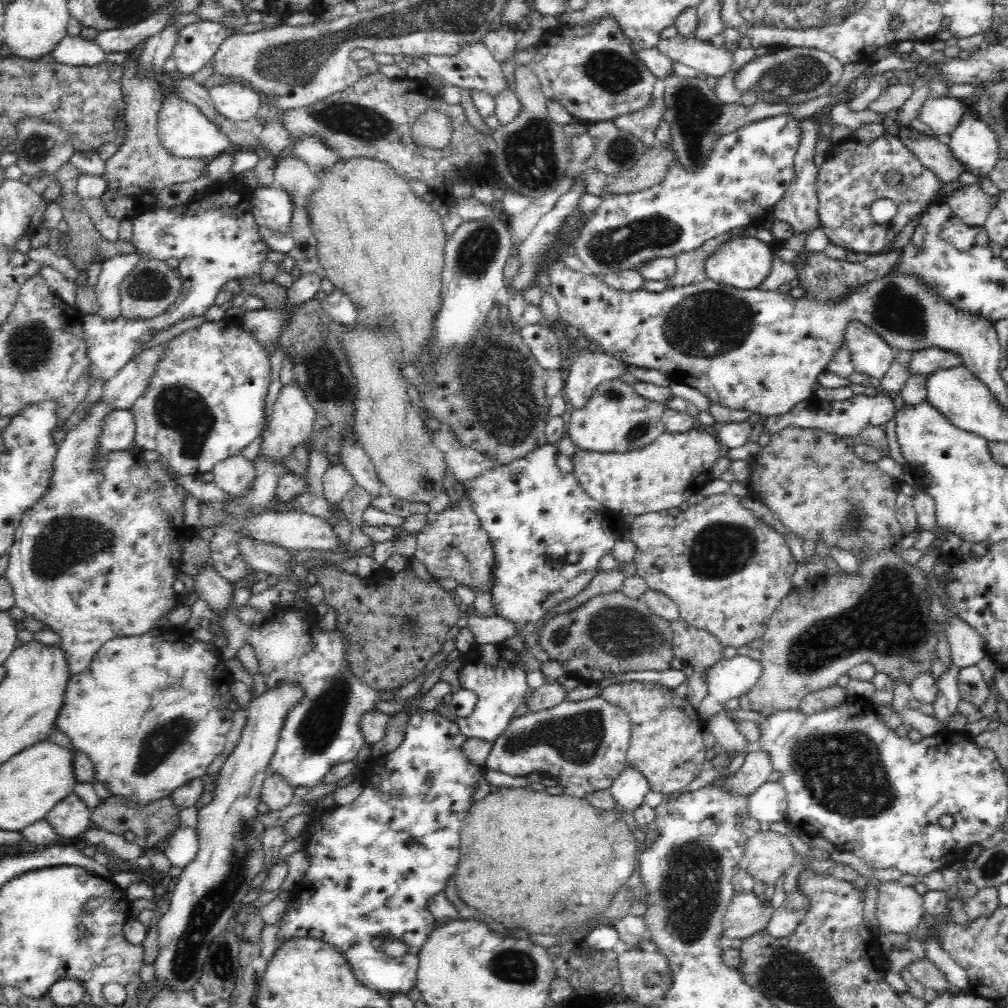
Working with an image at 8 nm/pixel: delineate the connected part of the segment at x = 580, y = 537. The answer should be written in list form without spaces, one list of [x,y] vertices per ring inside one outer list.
[[[547,442],[526,456],[503,464],[496,470],[484,472],[480,478],[462,485],[468,491],[472,509],[492,545],[490,617],[500,617],[512,623],[524,650],[533,655],[542,650],[540,632],[546,624],[546,616],[552,609],[579,596],[588,588],[601,571],[602,556],[613,554],[614,545],[624,531],[619,513],[590,497],[574,473],[564,473],[558,469],[554,460],[556,452],[555,445]]]

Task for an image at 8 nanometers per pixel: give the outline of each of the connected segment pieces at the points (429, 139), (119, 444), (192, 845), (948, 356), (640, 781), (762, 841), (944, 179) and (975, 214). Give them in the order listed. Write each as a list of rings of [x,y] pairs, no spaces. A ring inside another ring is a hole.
[[[430,110],[418,116],[411,132],[419,146],[444,148],[448,146],[453,132],[451,119],[445,113]]]
[[[116,409],[104,418],[100,451],[128,450],[133,445],[136,421],[130,409]]]
[[[176,829],[170,844],[166,846],[164,854],[169,858],[173,867],[186,869],[196,858],[200,850],[200,839],[190,829]]]
[[[938,347],[920,349],[910,362],[910,373],[913,375],[927,375],[938,369],[950,369],[964,365],[964,357],[954,351],[944,350]]]
[[[626,765],[620,774],[612,781],[609,786],[612,797],[616,799],[616,810],[634,810],[642,801],[645,794],[650,790],[650,785],[646,775],[636,766]]]
[[[768,831],[756,833],[744,843],[745,871],[769,889],[795,863],[795,852],[786,837]]]
[[[908,127],[900,130],[897,137],[919,159],[922,167],[934,173],[940,183],[956,183],[965,172],[961,162],[953,156],[943,140],[930,139]]]
[[[979,184],[960,187],[942,196],[953,213],[968,226],[983,226],[992,206],[988,203],[989,197],[984,195]]]

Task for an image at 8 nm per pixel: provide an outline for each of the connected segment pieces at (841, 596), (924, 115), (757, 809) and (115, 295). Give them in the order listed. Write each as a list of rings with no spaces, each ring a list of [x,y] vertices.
[[[894,548],[856,557],[855,571],[840,571],[830,578],[823,577],[813,590],[794,588],[794,592],[782,600],[763,636],[760,676],[746,693],[751,710],[762,712],[766,717],[780,710],[796,710],[808,693],[836,685],[840,677],[862,664],[870,663],[876,675],[886,675],[894,683],[902,682],[906,686],[916,677],[931,673],[940,638],[938,622],[933,620],[931,612],[926,575],[916,565],[904,561]]]
[[[929,96],[918,110],[918,119],[924,125],[930,126],[935,133],[946,138],[958,126],[962,118],[965,101],[956,97]]]
[[[766,781],[748,796],[750,816],[762,824],[783,822],[787,818],[788,791],[780,781]]]
[[[130,252],[130,254],[112,256],[101,264],[99,280],[94,291],[100,301],[102,318],[113,319],[120,315],[119,284],[141,260],[142,256],[138,252]]]

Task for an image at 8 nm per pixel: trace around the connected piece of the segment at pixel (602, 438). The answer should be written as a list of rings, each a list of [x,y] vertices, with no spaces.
[[[620,379],[602,383],[595,389],[588,404],[570,416],[567,435],[578,448],[599,453],[625,453],[652,442],[665,431],[661,421],[665,409],[662,403],[642,398]]]

